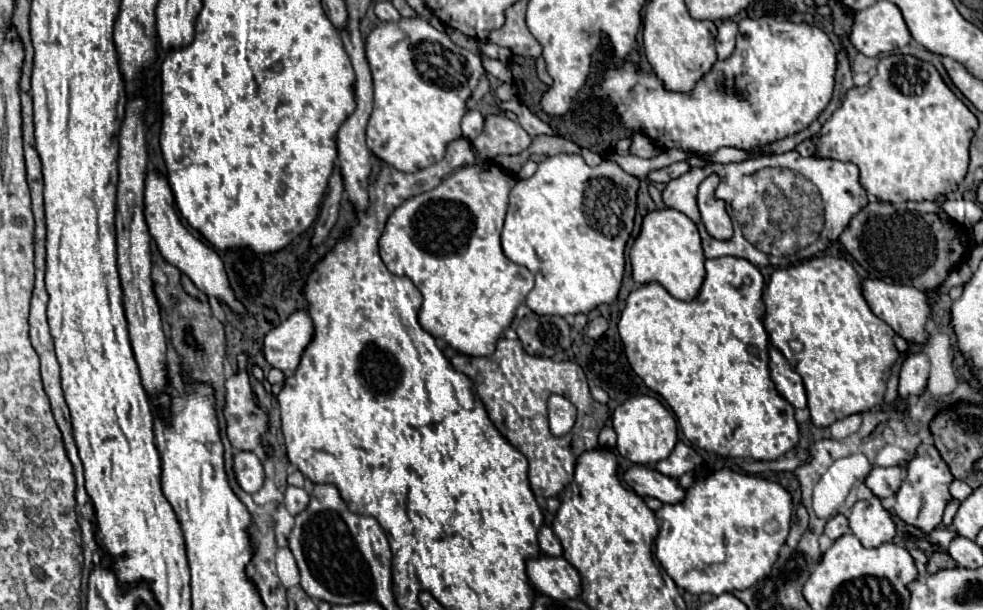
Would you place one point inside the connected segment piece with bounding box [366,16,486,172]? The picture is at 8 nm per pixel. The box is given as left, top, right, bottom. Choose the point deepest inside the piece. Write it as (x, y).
(412, 122)

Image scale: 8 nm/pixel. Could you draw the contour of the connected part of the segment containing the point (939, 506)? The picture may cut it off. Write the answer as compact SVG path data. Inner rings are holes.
M920 444L918 450L916 450L916 456L908 464L908 476L902 482L900 490L896 492L894 514L902 522L906 522L908 526L918 526L918 530L922 530L924 534L930 534L934 528L938 528L942 524L944 508L946 508L948 500L952 498L950 492L948 492L952 480L954 478L952 478L950 470L948 470L946 462L938 454L938 450L934 446Z

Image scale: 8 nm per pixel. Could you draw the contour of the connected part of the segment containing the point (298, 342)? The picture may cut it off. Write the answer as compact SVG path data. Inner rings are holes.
M298 310L280 326L272 328L264 338L264 358L272 368L294 372L300 364L302 350L312 340L312 320Z

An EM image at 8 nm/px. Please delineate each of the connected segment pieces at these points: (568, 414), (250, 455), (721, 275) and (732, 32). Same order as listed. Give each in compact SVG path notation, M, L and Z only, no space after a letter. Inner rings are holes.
M552 394L548 398L548 420L552 434L567 434L573 428L577 410L564 396Z
M236 452L234 454L234 474L244 492L258 492L264 484L264 468L254 452Z
M724 256L706 260L704 266L706 278L692 302L674 298L658 282L640 284L628 294L618 322L626 358L644 384L666 400L692 446L732 458L776 460L798 444L798 424L794 420L794 408L778 394L770 378L768 334L762 326L764 278L744 258Z
M722 20L718 24L718 36L716 36L716 52L718 58L724 60L734 52L736 46L736 34L738 34L738 26L734 20Z

